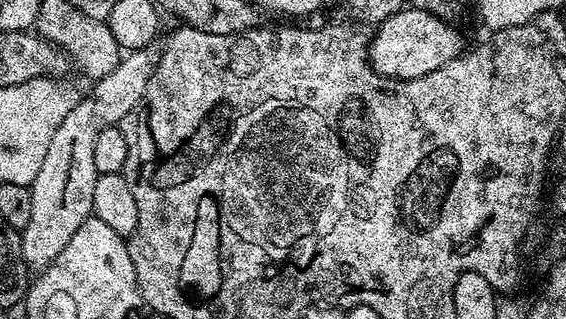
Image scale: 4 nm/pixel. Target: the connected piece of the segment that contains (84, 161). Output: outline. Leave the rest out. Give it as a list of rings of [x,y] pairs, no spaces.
[[[151,48],[137,49],[121,56],[118,67],[110,71],[100,81],[95,82],[92,90],[84,98],[77,100],[73,104],[70,115],[62,121],[62,127],[54,131],[54,139],[50,139],[50,148],[46,150],[46,159],[42,159],[42,167],[38,175],[31,183],[32,198],[30,199],[30,223],[21,232],[22,239],[22,259],[33,274],[39,275],[44,270],[50,268],[54,259],[62,255],[66,243],[70,243],[70,238],[74,236],[74,231],[78,231],[76,223],[79,219],[93,216],[92,204],[94,203],[94,185],[98,176],[94,165],[94,143],[98,138],[98,133],[103,128],[111,126],[113,123],[120,123],[124,116],[132,108],[139,106],[144,99],[144,92],[152,78],[152,72],[156,69],[158,60],[155,52],[151,53]]]

